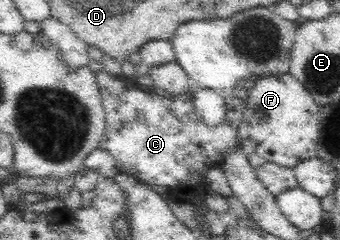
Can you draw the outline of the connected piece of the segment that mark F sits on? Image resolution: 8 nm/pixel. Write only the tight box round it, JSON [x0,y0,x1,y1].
[238,72,321,168]

